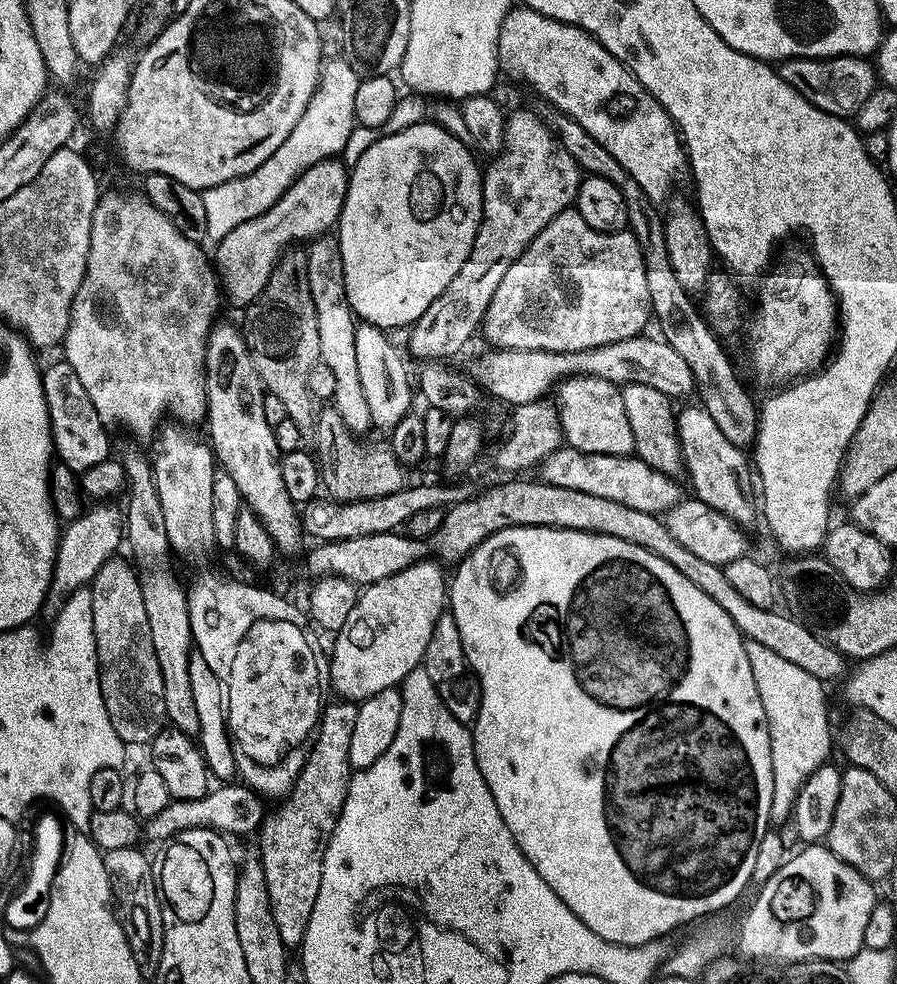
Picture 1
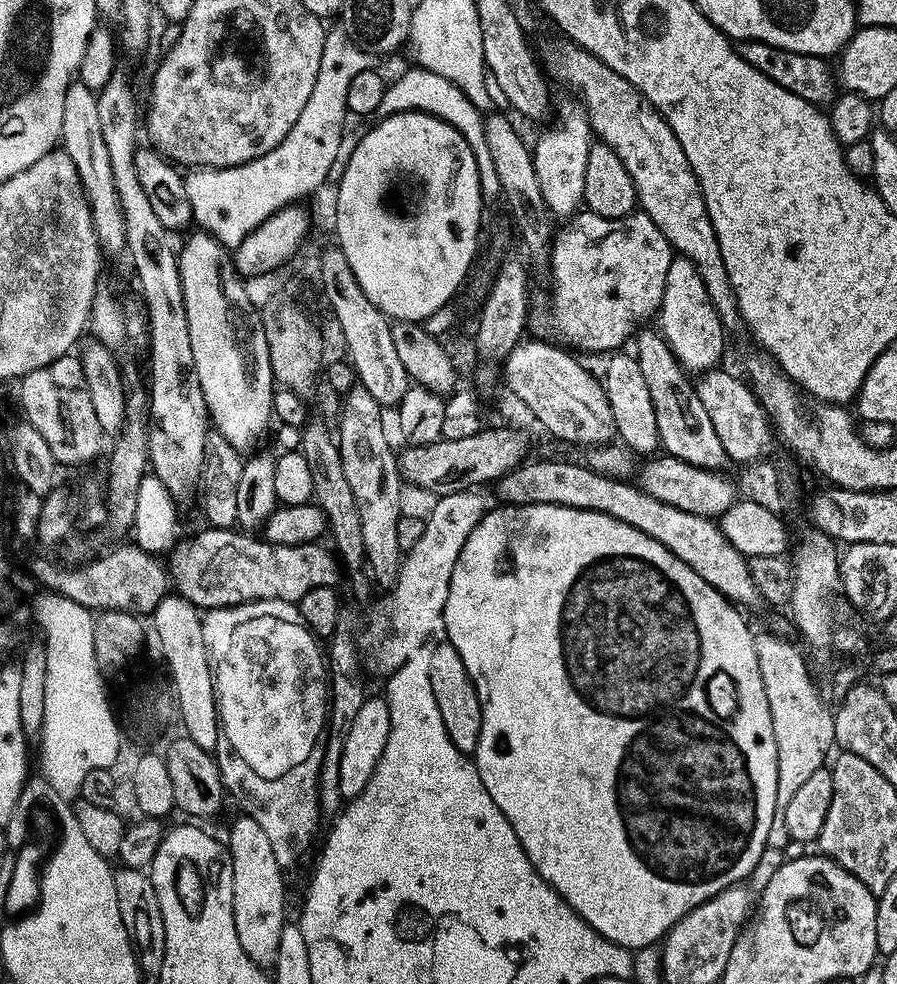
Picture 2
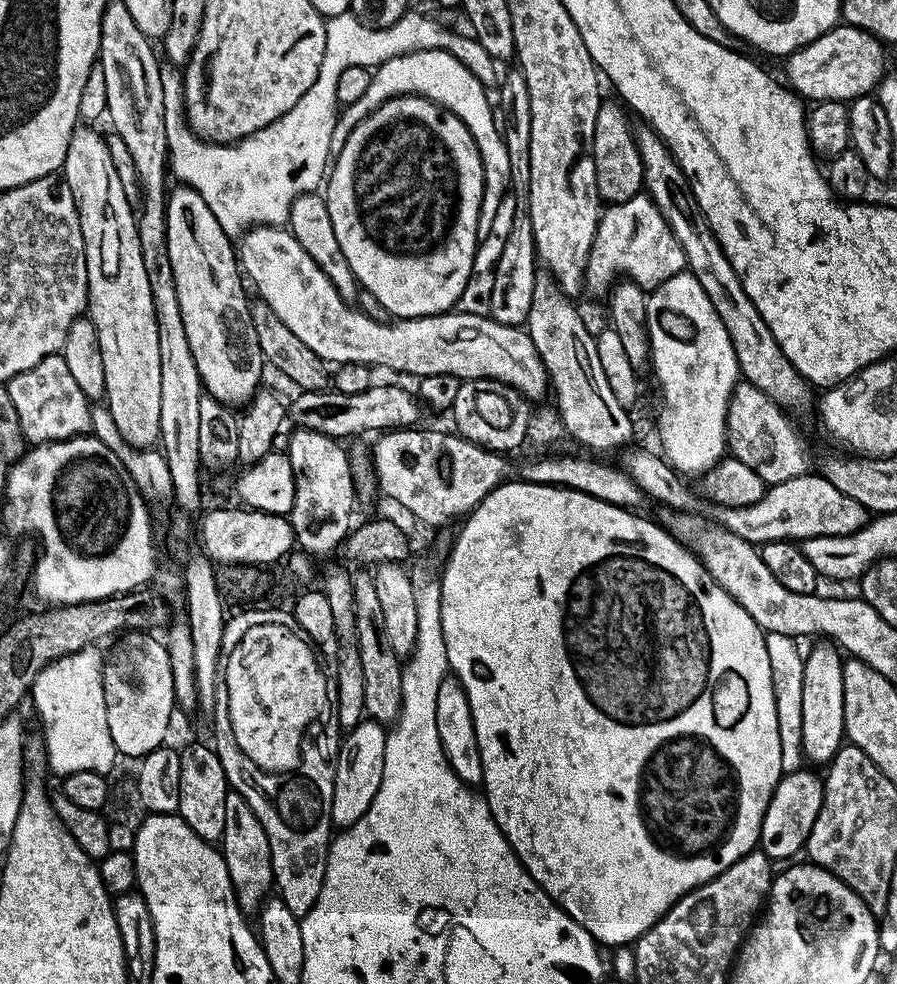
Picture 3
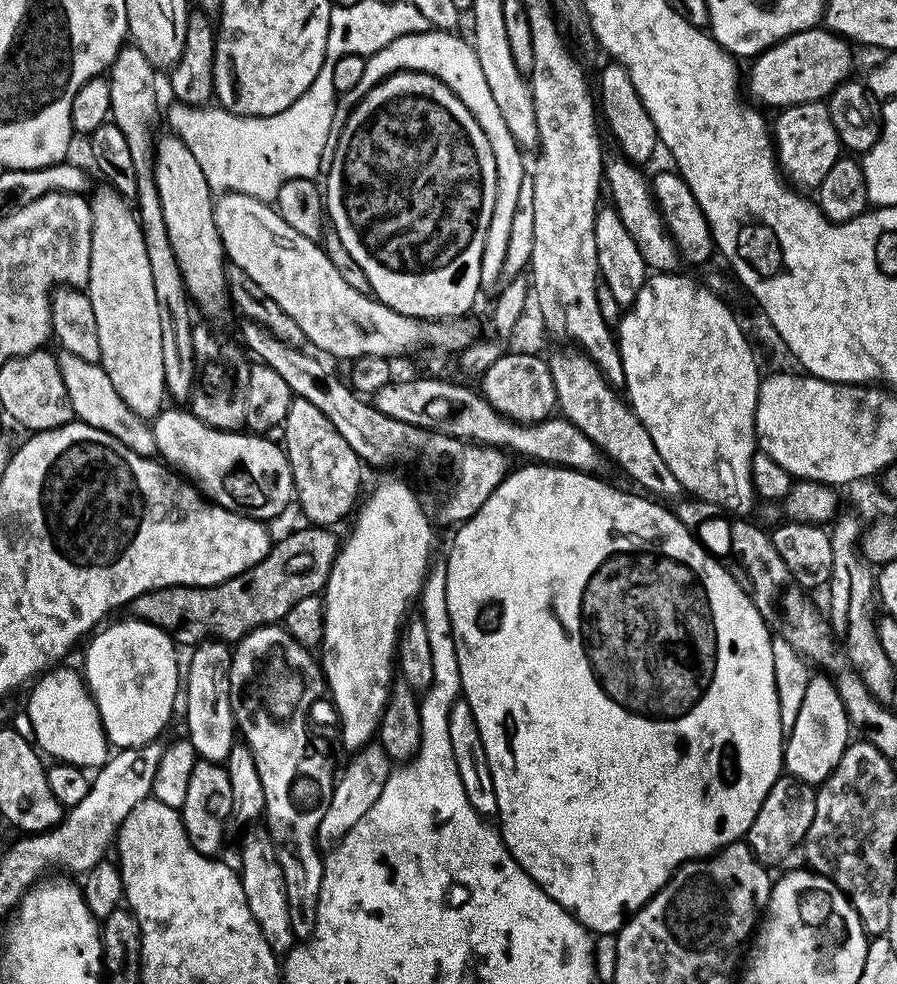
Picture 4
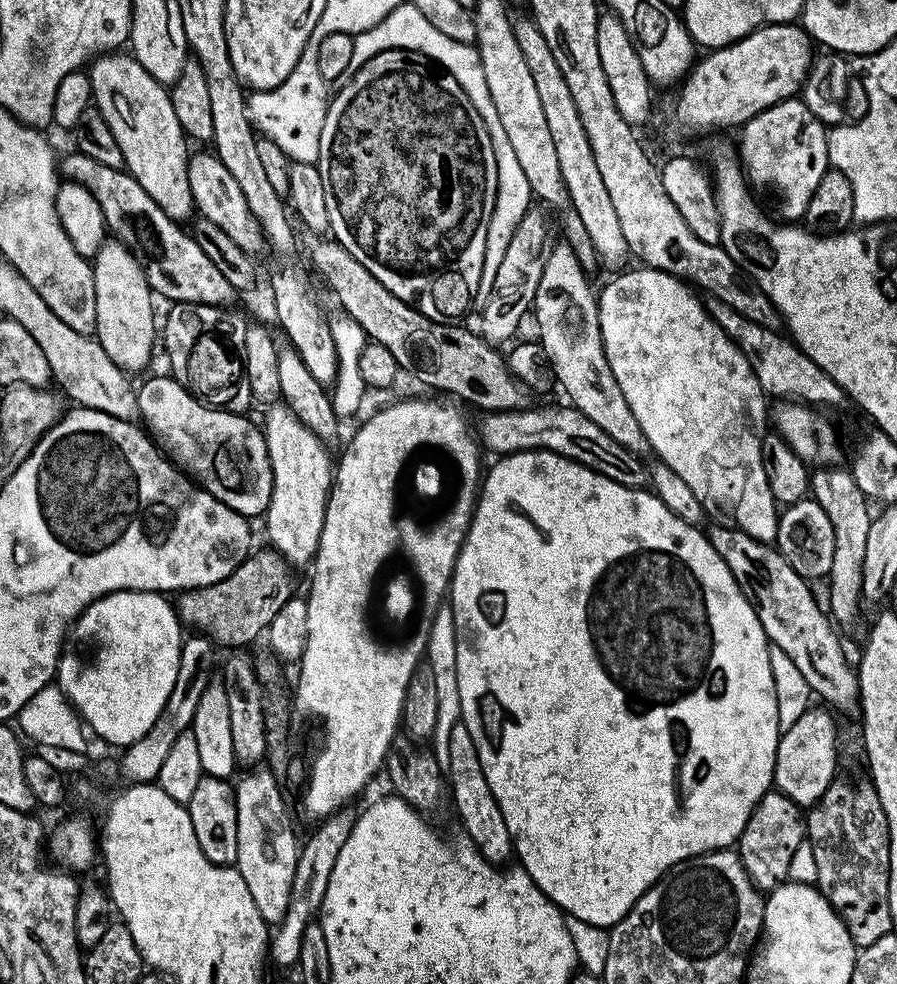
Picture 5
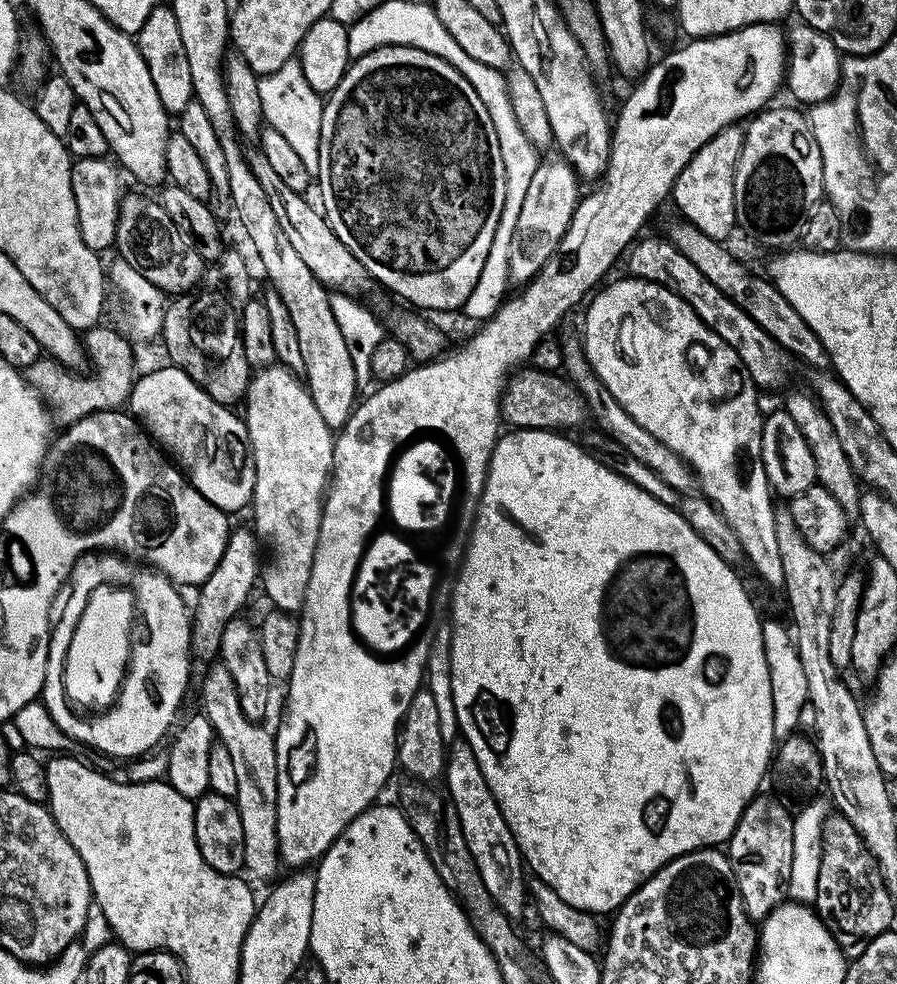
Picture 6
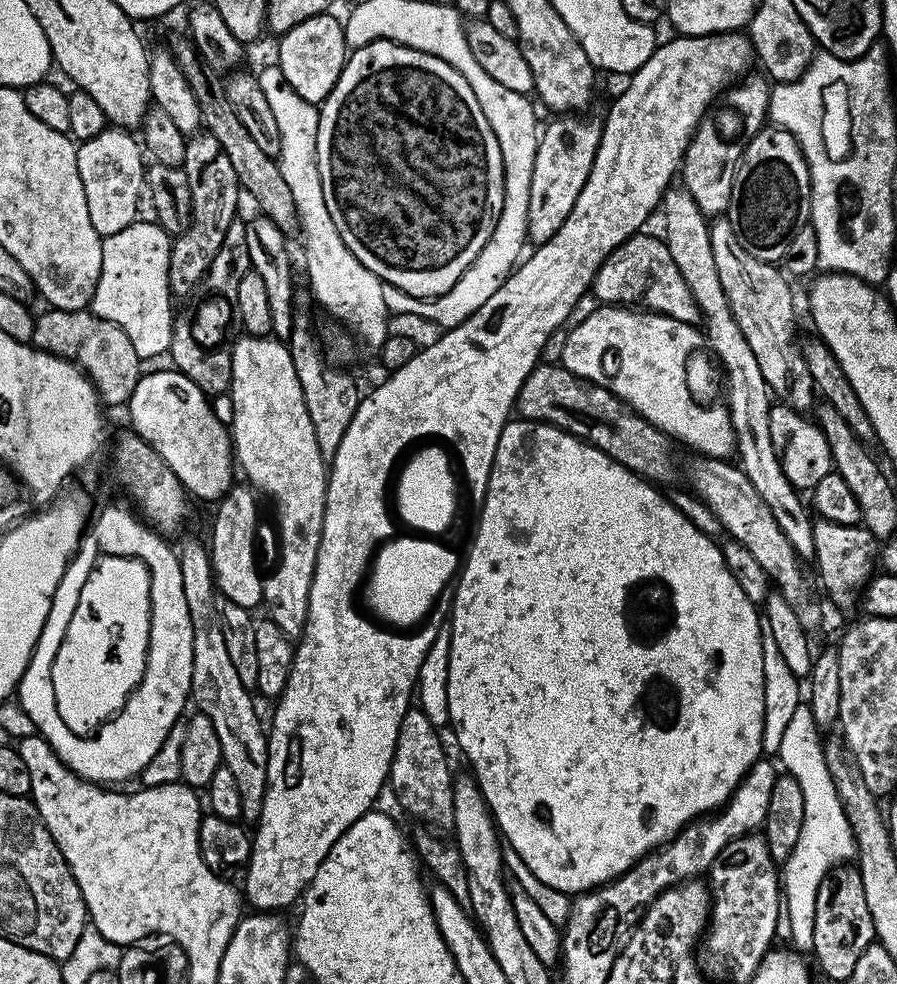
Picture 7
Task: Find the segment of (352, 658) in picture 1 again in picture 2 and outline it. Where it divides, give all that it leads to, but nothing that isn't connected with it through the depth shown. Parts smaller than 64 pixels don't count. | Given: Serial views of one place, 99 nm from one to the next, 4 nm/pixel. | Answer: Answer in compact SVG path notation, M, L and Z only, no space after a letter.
M473 486L439 497L435 503L432 513L427 513L424 521L422 538L418 538L417 544L407 549L406 555L403 557L396 584L383 593L384 597L380 601L376 600L371 605L372 613L369 614L368 621L362 624L362 635L358 640L358 648L362 653L363 663L369 669L372 667L376 672L391 674L398 671L406 662L406 658L410 658L410 654L414 654L429 643L428 639L431 638L432 631L441 627L446 598L450 594L454 566L458 562L458 554L462 554L462 546L466 546L466 538L472 533L474 526L478 526L481 518L493 507L494 492L488 486Z

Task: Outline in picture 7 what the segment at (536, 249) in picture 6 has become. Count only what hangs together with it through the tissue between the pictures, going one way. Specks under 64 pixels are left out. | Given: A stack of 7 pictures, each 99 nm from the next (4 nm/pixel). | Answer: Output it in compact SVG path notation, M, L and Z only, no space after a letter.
M556 118L556 121L549 126L548 129L543 129L542 135L540 136L540 145L536 151L536 157L534 158L534 178L530 184L530 210L528 211L528 240L533 243L533 245L539 246L547 243L548 239L557 232L557 230L562 226L562 222L566 222L566 218L570 214L570 210L574 210L574 202L578 202L578 194L582 194L582 186L586 186L586 178L590 174L592 169L592 163L596 157L596 148L600 144L600 134L602 131L601 125L596 124L583 124L580 120L568 120L572 118Z

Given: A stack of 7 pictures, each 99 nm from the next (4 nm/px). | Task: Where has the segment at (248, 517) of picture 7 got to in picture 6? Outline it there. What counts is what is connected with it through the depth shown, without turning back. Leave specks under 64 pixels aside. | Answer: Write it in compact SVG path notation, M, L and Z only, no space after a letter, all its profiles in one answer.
M240 528L229 531L226 550L222 556L222 562L206 578L204 584L199 585L200 597L194 600L192 617L192 655L197 665L204 666L217 659L222 634L229 622L241 615L244 603L252 592L252 587L258 584L258 568L256 572L256 540L257 537L251 531Z

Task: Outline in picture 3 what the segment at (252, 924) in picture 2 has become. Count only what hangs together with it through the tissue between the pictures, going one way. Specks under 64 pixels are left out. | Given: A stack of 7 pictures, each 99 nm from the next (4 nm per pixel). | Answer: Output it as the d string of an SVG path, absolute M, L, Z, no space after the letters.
M229 791L226 798L226 826L222 837L222 851L241 910L245 914L259 913L264 901L269 899L270 889L274 884L270 842L266 838L266 830L262 830L262 822L256 817L246 798L234 791Z

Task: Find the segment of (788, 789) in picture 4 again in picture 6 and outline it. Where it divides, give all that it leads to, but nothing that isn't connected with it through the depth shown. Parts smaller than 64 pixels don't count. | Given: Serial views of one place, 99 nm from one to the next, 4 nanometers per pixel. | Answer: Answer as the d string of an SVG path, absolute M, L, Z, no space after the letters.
M757 795L746 806L732 837L726 841L728 861L740 887L744 909L753 922L762 922L785 899L790 866L794 862L793 813L764 795Z

